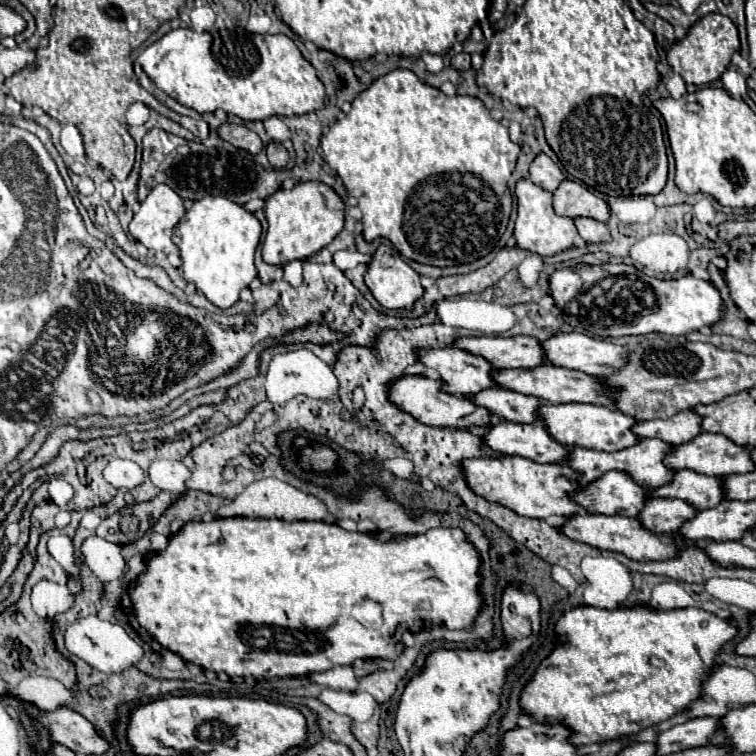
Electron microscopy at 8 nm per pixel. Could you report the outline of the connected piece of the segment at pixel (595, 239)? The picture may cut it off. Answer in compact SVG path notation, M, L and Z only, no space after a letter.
M576 217L574 225L576 225L578 233L582 235L582 239L586 243L606 243L606 241L612 241L612 235L610 235L606 223L602 223L602 221L596 221L596 219L590 219L590 217Z

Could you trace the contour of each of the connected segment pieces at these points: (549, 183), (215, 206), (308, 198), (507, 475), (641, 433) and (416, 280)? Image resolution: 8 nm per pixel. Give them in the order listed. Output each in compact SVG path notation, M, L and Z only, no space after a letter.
M540 153L530 165L530 181L544 187L546 191L556 191L558 185L564 181L564 175L548 155Z
M206 195L194 201L176 231L184 279L194 283L216 307L232 307L240 299L240 291L248 287L258 273L254 267L254 253L260 243L262 225L256 215L226 197Z
M300 181L292 189L278 189L266 199L268 233L262 245L262 257L272 265L286 265L294 259L306 259L332 243L344 227L344 203L332 187L320 181Z
M504 455L504 457L492 457L492 459L464 459L460 467L468 487L476 495L480 495L490 503L498 503L514 511L516 515L534 517L534 519L542 519L548 515L568 517L580 509L568 497L568 491L574 491L580 487L580 479L578 475L574 475L574 471L570 471L562 463L540 465L526 457Z
M682 411L678 415L672 415L670 419L652 419L652 421L640 421L632 425L632 431L636 437L656 437L666 443L686 443L694 435L698 435L700 429L700 419L692 411Z
M380 245L376 249L364 281L376 301L386 309L412 307L424 293L420 275L390 245Z

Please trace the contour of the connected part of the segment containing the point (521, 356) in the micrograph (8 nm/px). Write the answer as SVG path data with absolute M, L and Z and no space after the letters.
M482 335L482 337L458 337L452 347L458 347L466 353L484 357L494 367L536 367L542 365L542 349L538 339L526 335L500 337L500 335Z

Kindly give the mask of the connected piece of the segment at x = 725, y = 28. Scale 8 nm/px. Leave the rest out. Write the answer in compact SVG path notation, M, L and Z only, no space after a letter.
M708 13L708 15L704 15L702 19L698 19L690 27L690 31L688 31L688 35L684 39L676 41L670 47L666 59L668 59L670 67L676 73L682 75L682 79L686 83L702 87L706 83L712 83L714 79L718 79L726 71L726 67L730 65L732 53L738 47L740 47L740 41L738 41L738 29L736 29L736 25L728 17L724 17L720 13Z

